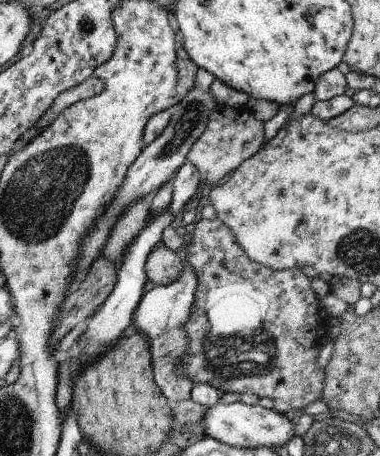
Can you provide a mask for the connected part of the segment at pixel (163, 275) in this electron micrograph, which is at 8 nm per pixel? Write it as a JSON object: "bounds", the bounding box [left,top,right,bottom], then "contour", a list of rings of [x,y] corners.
{"bounds":[145,243,184,286],"contour":[[[161,243],[150,252],[145,263],[147,279],[157,286],[174,283],[184,268],[183,257]]]}

